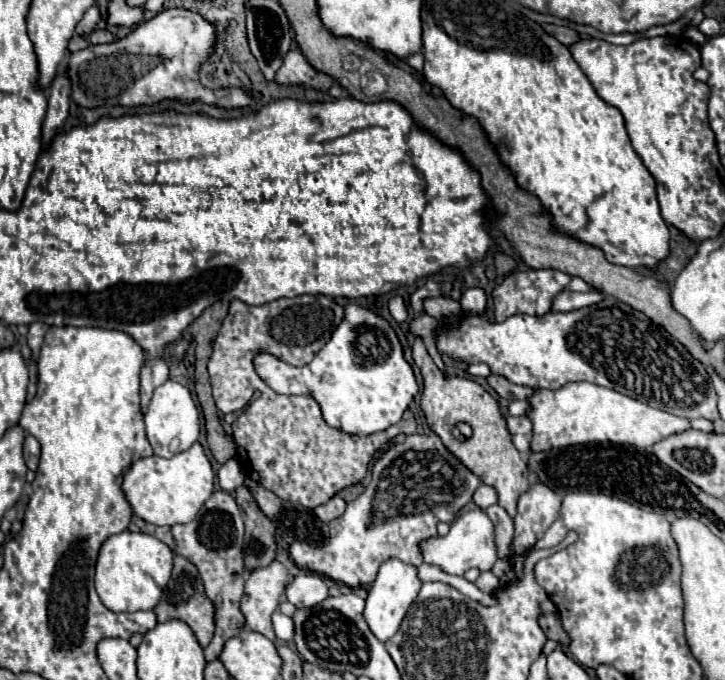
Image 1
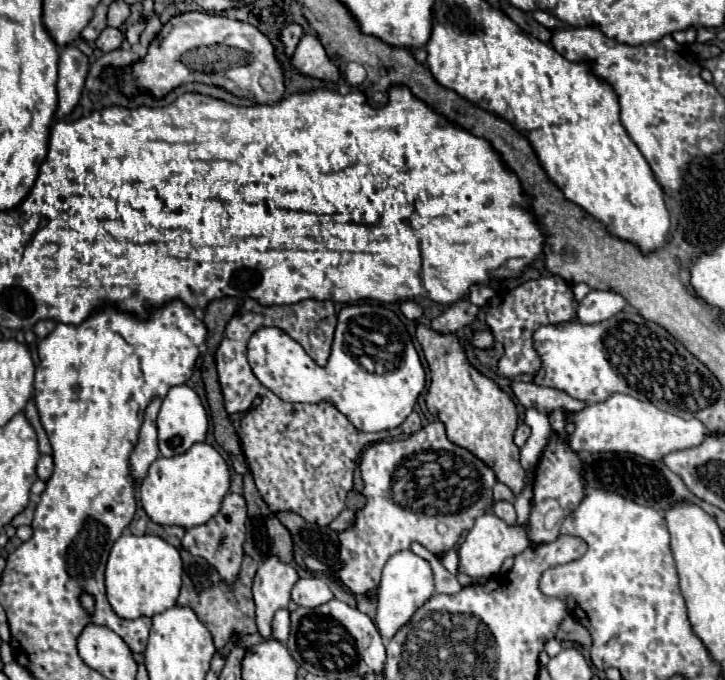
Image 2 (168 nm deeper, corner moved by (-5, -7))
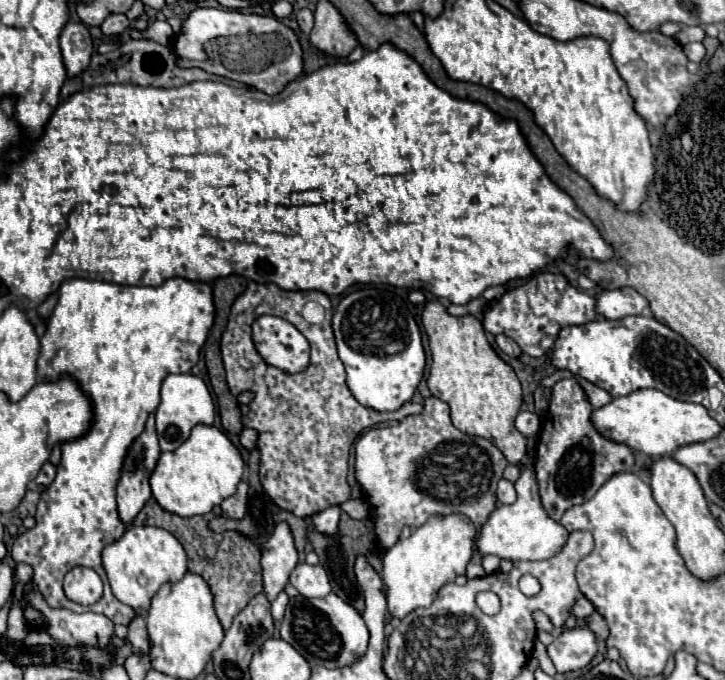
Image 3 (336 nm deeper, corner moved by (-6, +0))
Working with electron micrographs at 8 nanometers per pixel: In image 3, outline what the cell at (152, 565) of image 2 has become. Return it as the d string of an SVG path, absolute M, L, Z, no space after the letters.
M131 525L123 537L103 549L103 567L109 577L113 595L133 607L135 611L147 611L153 595L163 583L181 581L187 573L187 555L183 545L161 527L135 527Z

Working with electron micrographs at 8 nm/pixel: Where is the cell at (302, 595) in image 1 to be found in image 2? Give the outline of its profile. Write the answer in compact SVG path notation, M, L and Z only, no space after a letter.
M306 576L300 578L294 588L292 588L292 600L298 606L306 606L306 608L318 608L326 602L330 602L334 598L334 594L330 592L328 584L318 578L318 576Z

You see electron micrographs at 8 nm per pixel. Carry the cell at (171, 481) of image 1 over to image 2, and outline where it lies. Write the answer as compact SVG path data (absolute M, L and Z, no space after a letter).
M206 442L194 444L188 452L174 458L158 458L148 468L148 474L140 482L140 504L148 518L160 526L194 528L206 524L222 504L230 488L230 472L224 458Z

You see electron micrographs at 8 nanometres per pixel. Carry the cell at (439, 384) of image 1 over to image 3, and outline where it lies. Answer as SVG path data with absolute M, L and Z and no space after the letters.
M429 301L423 309L421 321L429 335L433 357L427 385L435 397L451 407L453 425L459 431L493 441L509 463L521 463L527 439L513 425L521 409L521 383L511 365L489 345L481 321L473 315L453 317L441 301Z

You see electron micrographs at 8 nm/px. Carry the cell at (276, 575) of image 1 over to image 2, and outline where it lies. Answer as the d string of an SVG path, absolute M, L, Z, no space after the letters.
M274 556L260 564L254 576L252 594L256 602L256 626L262 638L272 636L272 618L278 610L288 608L290 590L296 580L296 570Z

